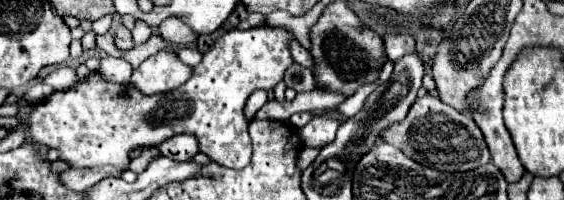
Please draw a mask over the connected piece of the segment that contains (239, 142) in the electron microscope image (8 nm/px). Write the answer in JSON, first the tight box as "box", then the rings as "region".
{"box":[27,26,295,168],"region":[[[257,26],[251,30],[231,30],[221,36],[213,50],[203,54],[201,64],[193,68],[191,78],[177,90],[167,94],[145,96],[137,88],[129,84],[115,84],[101,78],[99,72],[91,72],[85,82],[77,82],[73,88],[51,94],[43,104],[33,106],[27,132],[31,140],[37,144],[45,144],[49,148],[59,148],[63,152],[63,160],[67,160],[73,168],[101,168],[101,166],[129,166],[129,152],[133,148],[147,148],[165,142],[175,134],[195,134],[199,140],[199,148],[213,162],[219,162],[227,168],[243,168],[251,160],[251,138],[247,134],[249,120],[243,118],[243,106],[251,92],[255,90],[271,90],[277,82],[283,80],[285,70],[293,64],[289,44],[295,36],[285,28]]]}

